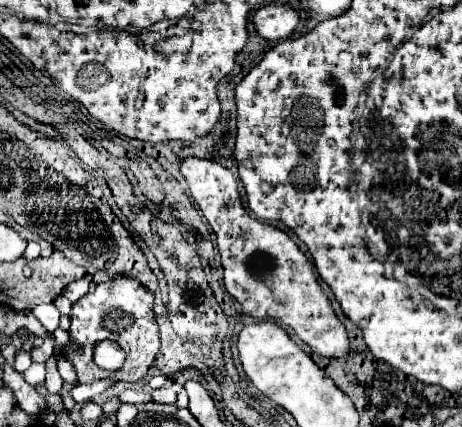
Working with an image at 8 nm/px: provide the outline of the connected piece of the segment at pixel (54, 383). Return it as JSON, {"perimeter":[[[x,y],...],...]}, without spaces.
{"perimeter":[[[55,357],[47,359],[45,361],[45,367],[47,367],[47,379],[45,379],[45,387],[49,393],[59,393],[61,387],[63,387],[63,379],[57,371],[57,363],[55,363]]]}

